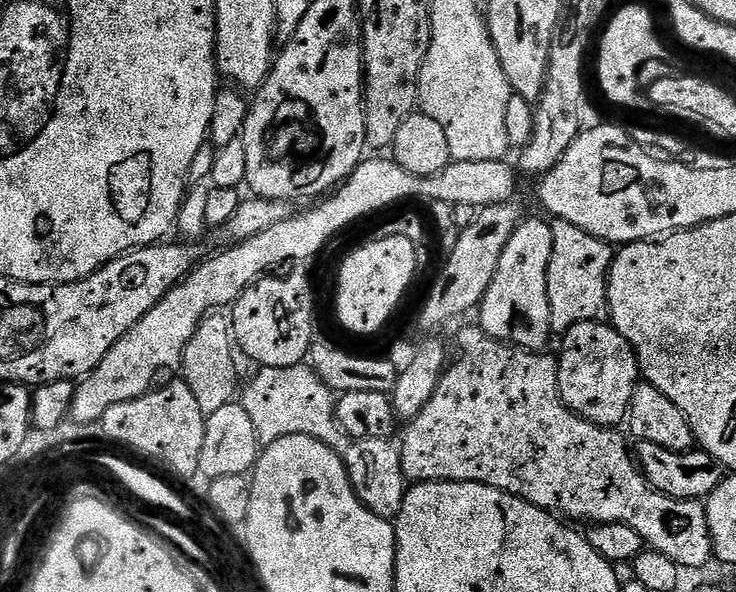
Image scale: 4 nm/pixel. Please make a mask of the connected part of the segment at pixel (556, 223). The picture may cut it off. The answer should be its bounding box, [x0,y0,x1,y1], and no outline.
[548,219,614,334]

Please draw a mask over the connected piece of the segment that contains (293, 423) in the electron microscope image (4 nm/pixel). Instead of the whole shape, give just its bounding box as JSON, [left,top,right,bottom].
[242,363,353,453]

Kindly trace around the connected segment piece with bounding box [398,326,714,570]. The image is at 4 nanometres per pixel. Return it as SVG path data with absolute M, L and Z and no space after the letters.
M479 326L462 329L460 332L460 357L453 364L451 361L447 365L444 375L436 383L436 389L430 398L430 402L426 402L426 406L421 412L405 427L408 429L404 432L404 441L399 441L401 468L404 471L405 481L453 480L454 482L474 482L475 484L494 486L498 490L509 492L526 502L530 502L534 506L547 508L549 512L559 514L569 521L588 520L589 525L625 524L630 526L630 530L637 532L651 551L666 554L666 558L673 560L681 570L704 568L708 563L713 563L707 507L699 500L675 500L669 496L663 496L655 488L648 487L644 473L640 471L637 461L630 451L630 444L628 448L627 442L619 436L619 431L616 428L603 428L597 424L592 424L589 420L583 420L581 416L574 414L566 407L564 399L560 397L560 387L558 386L560 365L555 355L548 355L544 352L528 352L525 348L515 348L513 344L499 344L494 338L485 334Z

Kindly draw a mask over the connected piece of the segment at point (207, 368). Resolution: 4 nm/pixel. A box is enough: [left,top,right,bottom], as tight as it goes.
[180,314,240,418]

